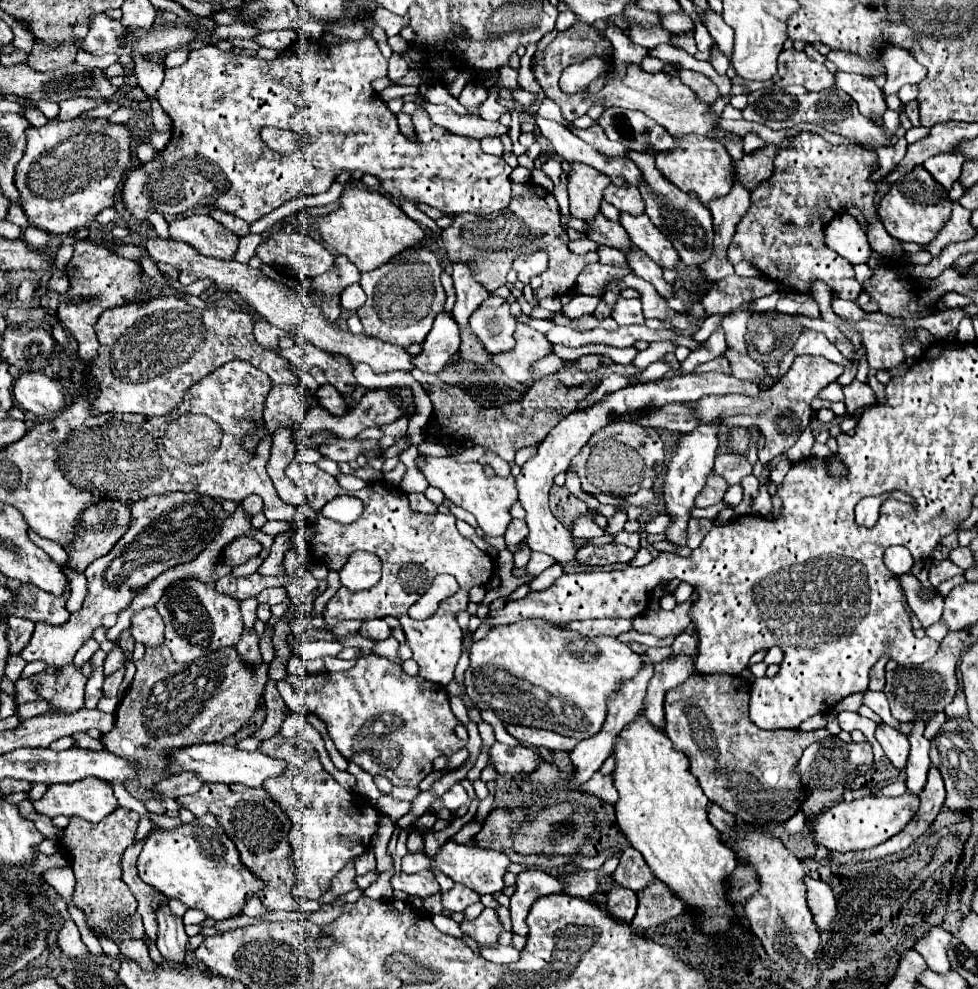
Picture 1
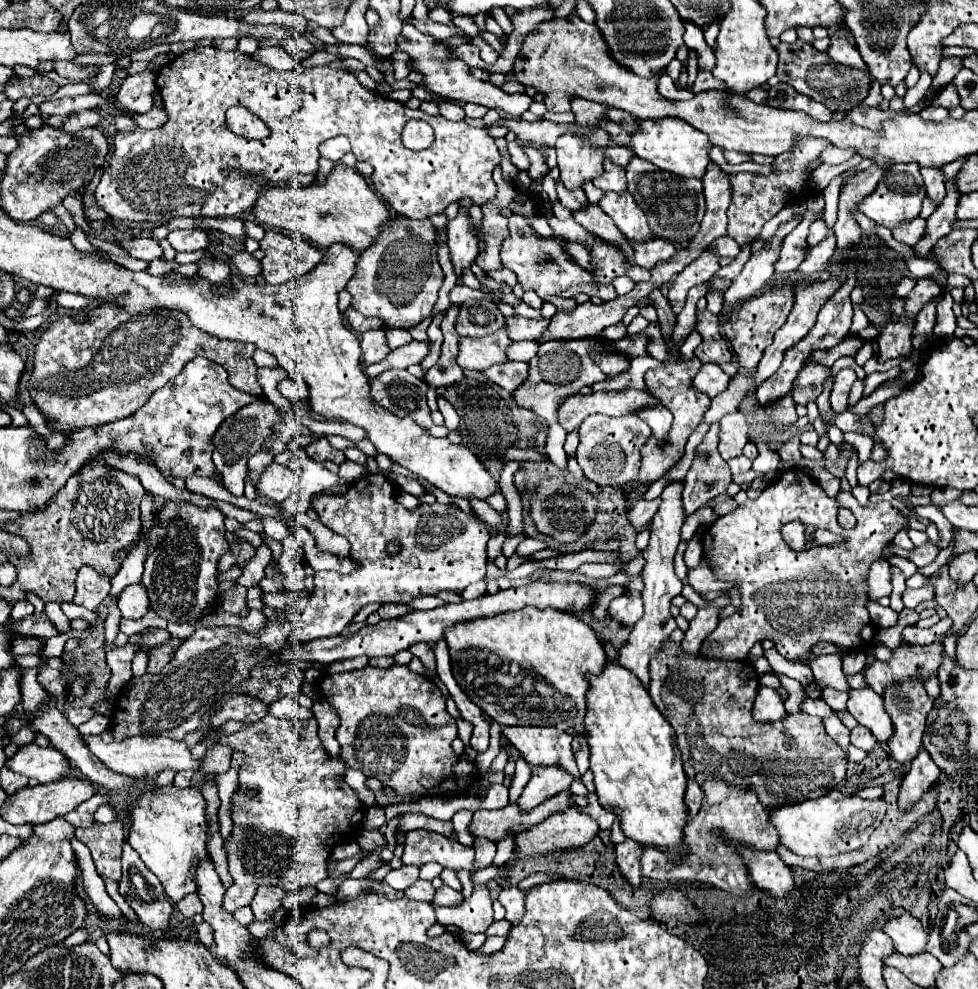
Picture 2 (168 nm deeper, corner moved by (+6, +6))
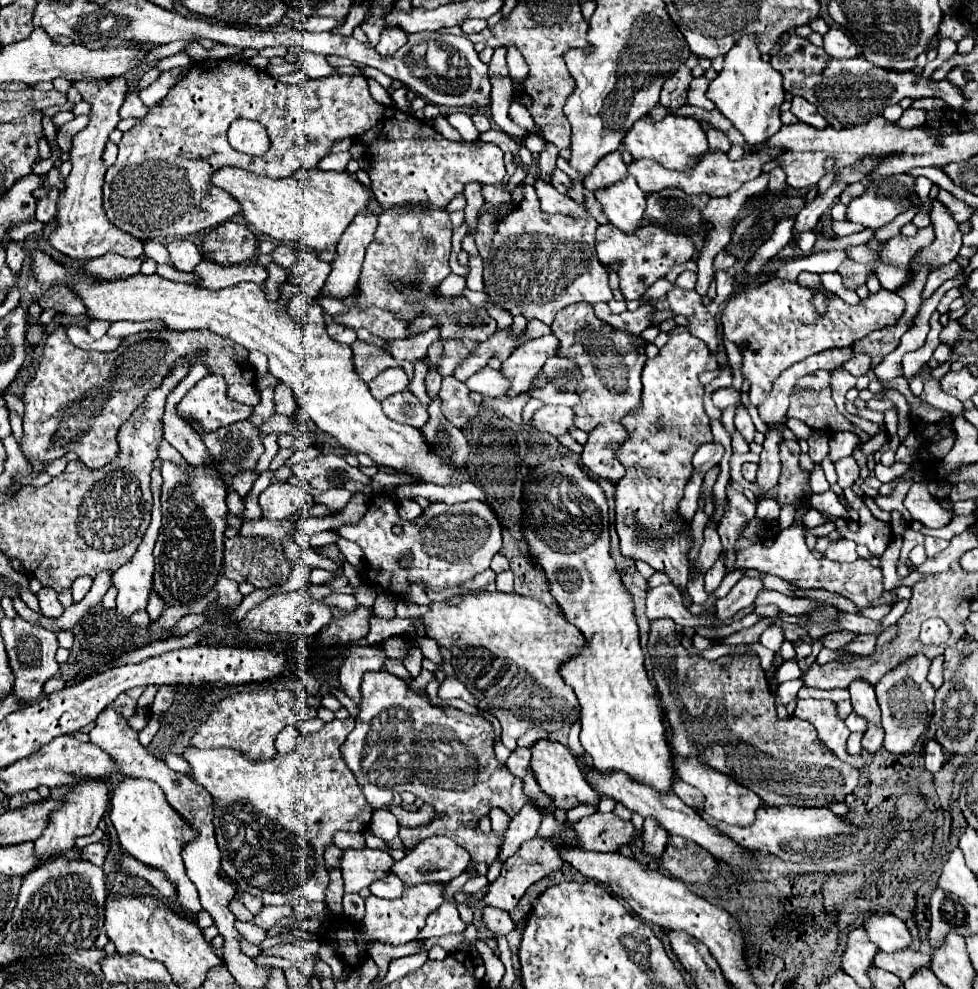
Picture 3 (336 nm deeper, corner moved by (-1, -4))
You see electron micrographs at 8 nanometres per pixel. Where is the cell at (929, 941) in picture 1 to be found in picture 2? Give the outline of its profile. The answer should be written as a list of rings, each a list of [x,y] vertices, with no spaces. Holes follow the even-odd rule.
[[[901,914],[897,918],[891,918],[883,924],[883,932],[893,940],[895,952],[899,954],[919,954],[925,950],[927,944],[927,932],[921,928],[921,922],[917,918],[913,918],[911,914]]]

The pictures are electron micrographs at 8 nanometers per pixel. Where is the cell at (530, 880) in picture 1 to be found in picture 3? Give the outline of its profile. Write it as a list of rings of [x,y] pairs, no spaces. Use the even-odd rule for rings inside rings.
[[[486,906],[484,908],[484,922],[486,922],[486,928],[490,928],[494,934],[508,934],[510,930],[514,930],[514,922],[512,922],[510,912],[500,910],[500,908]]]

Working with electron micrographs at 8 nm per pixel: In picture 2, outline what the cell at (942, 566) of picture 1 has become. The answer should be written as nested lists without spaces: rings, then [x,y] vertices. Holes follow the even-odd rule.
[[[925,542],[923,546],[915,546],[913,550],[901,550],[899,548],[899,552],[895,552],[895,554],[909,558],[917,568],[923,568],[937,558],[937,546],[933,542]]]

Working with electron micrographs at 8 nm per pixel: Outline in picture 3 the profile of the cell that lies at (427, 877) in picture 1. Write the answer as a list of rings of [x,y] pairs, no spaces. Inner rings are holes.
[[[388,874],[388,878],[382,878],[380,882],[374,882],[370,886],[370,892],[374,896],[388,898],[388,900],[400,898],[404,894],[404,890],[406,890],[406,886],[404,886],[404,882],[400,878],[396,878],[396,874]]]

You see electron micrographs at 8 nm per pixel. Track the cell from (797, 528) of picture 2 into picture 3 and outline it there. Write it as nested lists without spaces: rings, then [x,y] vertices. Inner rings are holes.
[[[806,506],[796,508],[796,518],[792,526],[784,528],[776,542],[772,546],[752,546],[738,552],[736,566],[740,568],[756,568],[760,572],[768,572],[774,576],[780,576],[782,580],[796,582],[800,588],[822,588],[828,592],[836,592],[852,600],[860,608],[870,608],[874,600],[878,600],[884,594],[884,582],[882,582],[882,570],[870,566],[866,560],[858,558],[852,564],[840,564],[828,558],[814,558],[810,554],[810,548],[806,546],[806,534],[808,528],[802,524],[802,516],[806,514]]]

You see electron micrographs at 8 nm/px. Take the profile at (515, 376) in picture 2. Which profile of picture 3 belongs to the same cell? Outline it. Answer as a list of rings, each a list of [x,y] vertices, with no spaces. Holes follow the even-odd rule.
[[[488,366],[480,368],[466,380],[466,386],[486,398],[504,398],[510,390],[510,380],[502,376],[500,370],[492,370]]]

